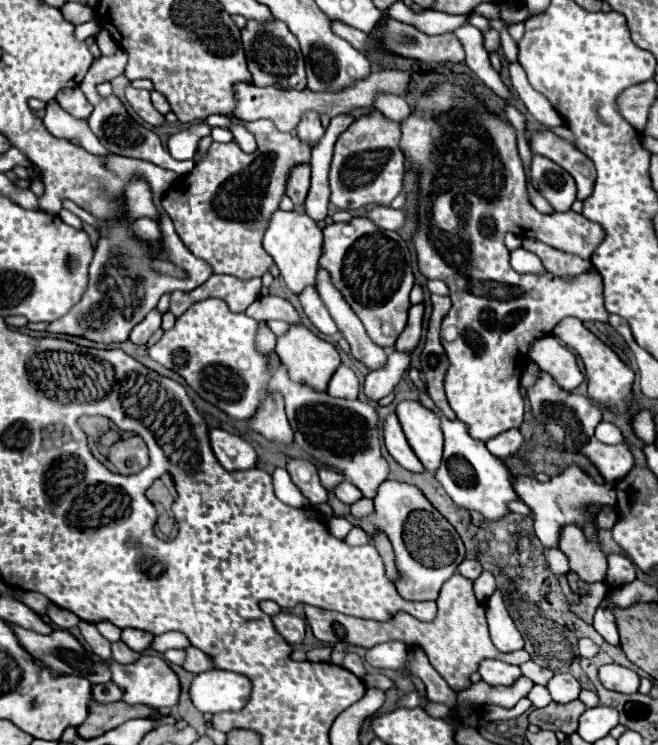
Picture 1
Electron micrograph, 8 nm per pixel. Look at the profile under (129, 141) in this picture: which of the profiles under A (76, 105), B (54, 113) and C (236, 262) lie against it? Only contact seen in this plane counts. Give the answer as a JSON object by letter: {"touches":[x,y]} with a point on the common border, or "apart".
{"A":{"touches":[90,104]},"B":{"touches":[96,136]},"C":{"touches":[188,171]}}

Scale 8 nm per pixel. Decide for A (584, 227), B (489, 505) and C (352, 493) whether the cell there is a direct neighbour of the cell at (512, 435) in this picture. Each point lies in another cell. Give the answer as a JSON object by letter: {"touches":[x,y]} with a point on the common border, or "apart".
{"A":{"touches":[502,432]},"B":{"touches":[491,452]},"C":"apart"}

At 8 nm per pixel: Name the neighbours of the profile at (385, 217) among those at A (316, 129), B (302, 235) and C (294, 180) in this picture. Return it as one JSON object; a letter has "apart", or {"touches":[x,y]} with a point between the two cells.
{"A":"apart","B":"apart","C":"apart"}

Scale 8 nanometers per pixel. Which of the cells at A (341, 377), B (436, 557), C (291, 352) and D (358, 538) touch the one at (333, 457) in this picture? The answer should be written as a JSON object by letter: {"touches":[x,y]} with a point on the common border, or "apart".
{"A":{"touches":[340,397]},"B":{"touches":[378,487]},"C":{"touches":[299,382]},"D":"apart"}

